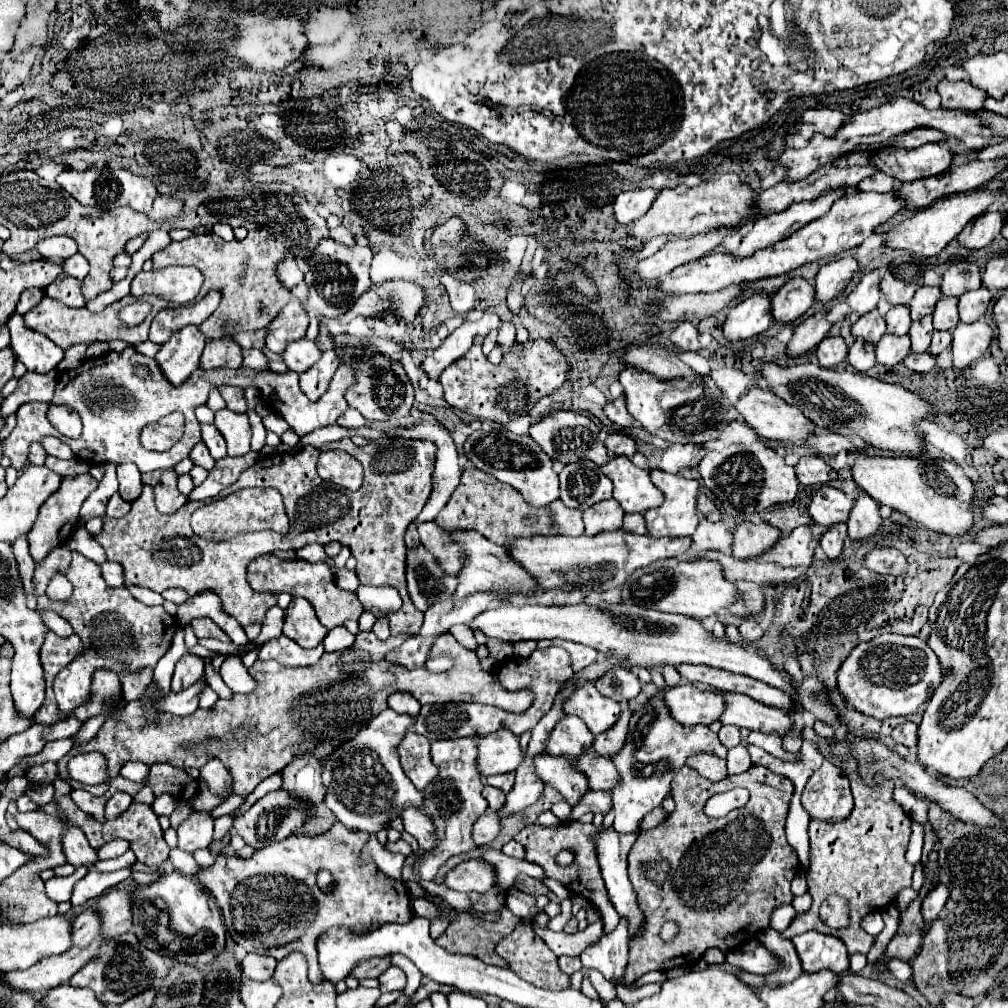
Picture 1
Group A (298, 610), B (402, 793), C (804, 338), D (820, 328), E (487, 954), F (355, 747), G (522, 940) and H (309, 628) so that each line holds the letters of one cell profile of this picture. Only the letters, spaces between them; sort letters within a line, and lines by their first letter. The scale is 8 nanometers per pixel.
A H
B F
C D
E
G

